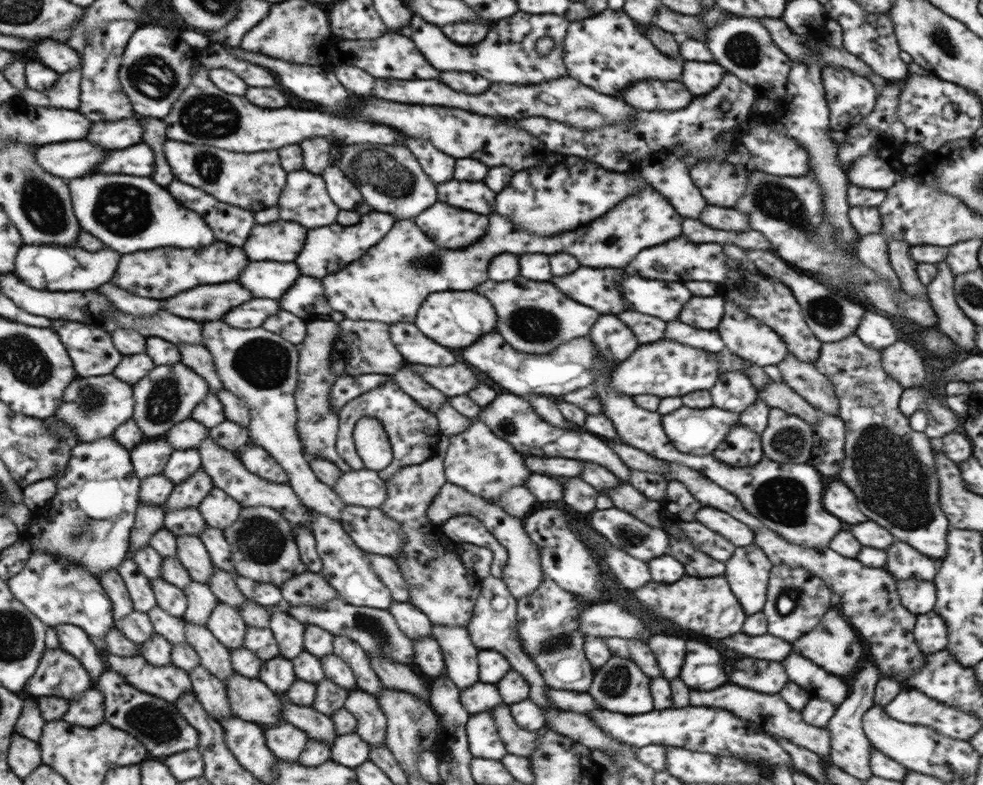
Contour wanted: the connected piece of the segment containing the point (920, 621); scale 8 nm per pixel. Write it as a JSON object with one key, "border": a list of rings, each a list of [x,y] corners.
{"border":[[[933,610],[917,615],[913,636],[914,642],[924,655],[945,650],[948,644],[945,620]]]}

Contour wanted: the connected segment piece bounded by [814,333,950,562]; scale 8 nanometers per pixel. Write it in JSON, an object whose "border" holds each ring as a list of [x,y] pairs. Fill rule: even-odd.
{"border":[[[855,333],[846,336],[845,339],[834,341],[831,343],[822,343],[820,354],[814,362],[815,367],[833,384],[833,389],[837,394],[839,400],[839,414],[838,416],[845,422],[845,457],[843,460],[842,468],[840,469],[838,479],[844,484],[848,485],[848,488],[856,494],[856,500],[858,500],[858,508],[862,508],[862,512],[870,518],[872,522],[883,526],[888,529],[888,532],[895,536],[897,540],[900,540],[906,544],[909,544],[914,550],[917,550],[920,554],[929,556],[932,560],[945,559],[948,550],[947,534],[950,529],[948,519],[942,512],[939,505],[939,482],[937,474],[935,474],[934,457],[932,452],[931,440],[926,436],[925,432],[916,432],[909,425],[909,418],[900,411],[898,408],[898,401],[902,392],[904,392],[903,386],[898,380],[894,380],[891,376],[886,374],[881,363],[881,351],[874,350],[866,346],[859,336]]]}

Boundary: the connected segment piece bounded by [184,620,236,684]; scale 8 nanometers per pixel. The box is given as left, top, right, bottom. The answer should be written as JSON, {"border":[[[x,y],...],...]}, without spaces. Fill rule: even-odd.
{"border":[[[184,621],[186,642],[200,657],[200,665],[226,684],[228,678],[236,674],[232,669],[229,649],[220,644],[206,627]]]}

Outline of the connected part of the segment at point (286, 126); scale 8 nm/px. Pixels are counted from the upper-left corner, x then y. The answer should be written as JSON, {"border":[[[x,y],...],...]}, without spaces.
{"border":[[[198,66],[184,94],[163,119],[170,140],[186,140],[190,144],[210,144],[230,152],[260,152],[278,150],[286,145],[299,144],[312,136],[334,136],[346,144],[400,144],[398,134],[388,126],[336,118],[316,110],[278,108],[266,110],[250,104],[244,96],[230,96],[208,78],[208,68]]]}

